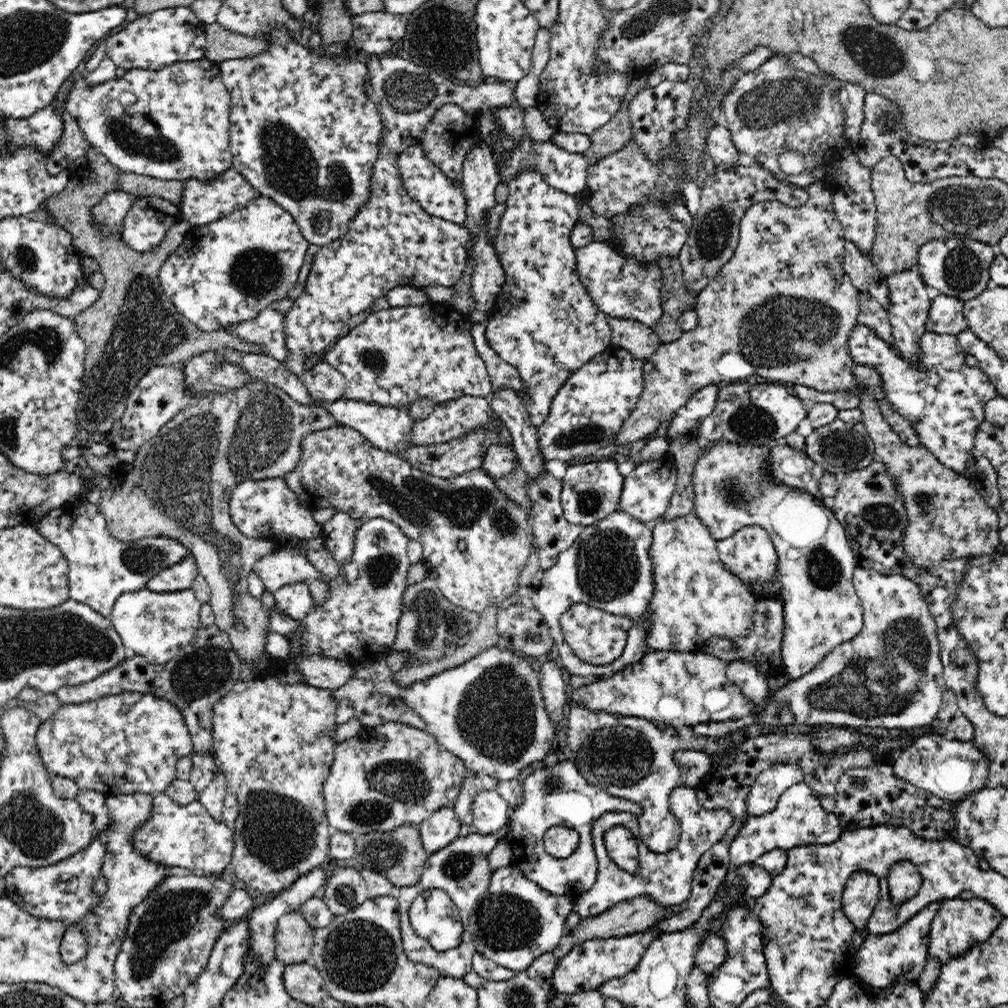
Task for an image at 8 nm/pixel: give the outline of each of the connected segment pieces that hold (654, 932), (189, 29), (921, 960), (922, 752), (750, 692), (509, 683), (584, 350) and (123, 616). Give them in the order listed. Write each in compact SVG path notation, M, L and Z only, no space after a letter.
M652 927L644 932L634 932L634 934L626 934L626 936L592 938L574 944L570 948L570 952L558 959L553 973L553 989L560 994L572 995L598 990L608 980L626 976L626 973L634 971L646 949L660 934L662 934L661 929Z
M191 7L159 10L136 18L123 30L107 38L105 52L117 67L158 71L169 64L204 59L206 28L207 25L198 19L198 14Z
M932 902L907 920L898 930L885 935L868 935L855 954L853 976L876 990L916 982L927 963L928 951L926 950L928 950L928 942L930 942L930 935L928 935L930 922L940 907L940 902Z
M924 734L888 763L896 779L927 790L930 794L956 803L968 794L984 788L990 765L974 740L947 740L940 734Z
M738 658L726 662L724 671L726 676L737 684L754 704L757 704L755 710L760 710L766 705L769 690L766 675L760 671L755 662L747 658Z
M503 643L487 648L474 658L432 678L412 683L403 692L402 699L426 722L425 730L448 752L462 759L467 770L495 776L499 781L512 780L523 768L542 760L556 734L557 724L546 710L539 673L532 669L522 654L512 651Z
M534 171L519 174L507 187L506 210L493 242L505 282L490 318L484 324L484 339L504 362L518 369L529 394L526 403L530 420L539 427L548 418L550 404L558 388L582 364L612 344L611 332L608 316L594 304L577 273L577 258L574 247L570 245L570 232L580 220L574 195L550 187L542 175Z
M191 588L164 593L140 589L121 594L114 603L109 620L124 643L126 656L139 654L152 664L166 665L202 628L201 604Z

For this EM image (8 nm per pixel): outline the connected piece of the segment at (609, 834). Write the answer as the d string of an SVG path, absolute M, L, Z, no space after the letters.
M614 826L604 832L604 847L608 857L620 869L637 875L639 871L639 850L631 830L624 826Z

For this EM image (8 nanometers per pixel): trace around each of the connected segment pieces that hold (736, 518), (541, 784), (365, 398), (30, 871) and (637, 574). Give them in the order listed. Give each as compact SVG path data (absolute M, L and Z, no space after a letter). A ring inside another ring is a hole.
M728 441L703 445L692 477L695 491L694 507L700 521L718 541L730 538L742 528L750 526L764 528L770 535L778 556L776 572L770 578L770 586L750 582L748 587L756 602L778 600L782 603L783 637L780 642L780 659L784 670L792 679L797 679L810 672L839 644L852 640L862 631L863 606L852 582L857 558L854 557L850 546L848 532L835 518L833 511L828 507L828 501L821 502L808 492L766 481L762 471L764 458L768 458L768 447L753 447Z
M572 758L558 761L554 766L538 767L521 783L522 800L520 800L520 804L516 804L509 812L507 826L510 827L510 831L504 838L506 842L509 842L513 853L510 866L514 867L514 869L520 869L522 875L528 880L534 881L540 888L546 889L555 895L568 896L574 901L578 896L592 888L597 877L598 863L594 845L592 844L592 835L590 835L592 822L598 820L600 816L607 812L630 812L632 815L636 815L639 820L643 813L643 808L637 802L618 798L597 786L591 785L578 771ZM552 826L574 829L579 834L578 845L575 851L567 858L559 859L544 851L544 832Z
M435 302L387 308L366 316L364 322L346 331L327 350L324 360L344 375L347 387L344 398L380 406L406 406L419 397L426 397L440 404L458 396L480 396L488 399L491 378L487 366L478 354L470 335L470 316L453 309L446 309Z
M96 837L82 852L42 868L16 867L5 876L5 896L14 901L24 912L40 919L64 921L68 928L62 934L58 949L59 958L66 964L76 964L88 952L85 935L85 918L95 911L101 897L93 887L101 876L102 864L106 856L106 845ZM74 882L74 892L62 890Z
M618 510L607 518L598 520L594 525L584 527L582 534L578 536L574 544L571 544L570 548L558 556L558 563L553 568L547 570L540 569L529 584L535 607L538 609L538 612L542 613L542 618L548 626L556 648L558 648L560 664L571 675L594 675L597 678L612 676L614 672L620 672L622 668L626 668L629 664L642 660L642 657L646 654L644 640L647 638L647 630L643 630L641 626L633 626L627 633L626 644L624 644L624 650L622 650L620 658L612 660L610 664L587 664L587 662L576 656L571 646L565 641L559 622L562 614L576 603L586 603L590 607L598 608L614 615L631 616L634 621L637 620L636 618L640 618L642 612L646 610L652 594L654 594L654 587L652 587L653 565L649 556L650 544L652 544L653 539L652 532L651 525L643 524L641 521L635 520L630 514Z

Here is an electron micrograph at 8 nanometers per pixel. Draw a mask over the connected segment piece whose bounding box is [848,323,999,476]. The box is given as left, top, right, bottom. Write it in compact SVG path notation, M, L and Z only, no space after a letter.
M858 323L850 332L848 344L855 364L871 364L878 369L883 380L883 391L892 410L903 414L914 425L919 436L920 445L925 446L946 469L952 469L959 475L964 475L972 468L972 452L974 452L974 434L978 424L985 420L985 404L999 396L995 384L989 376L978 366L970 367L964 361L966 351L958 343L956 335L938 334L926 331L919 342L921 346L921 369L908 365L897 349L884 343L880 336L870 328Z

